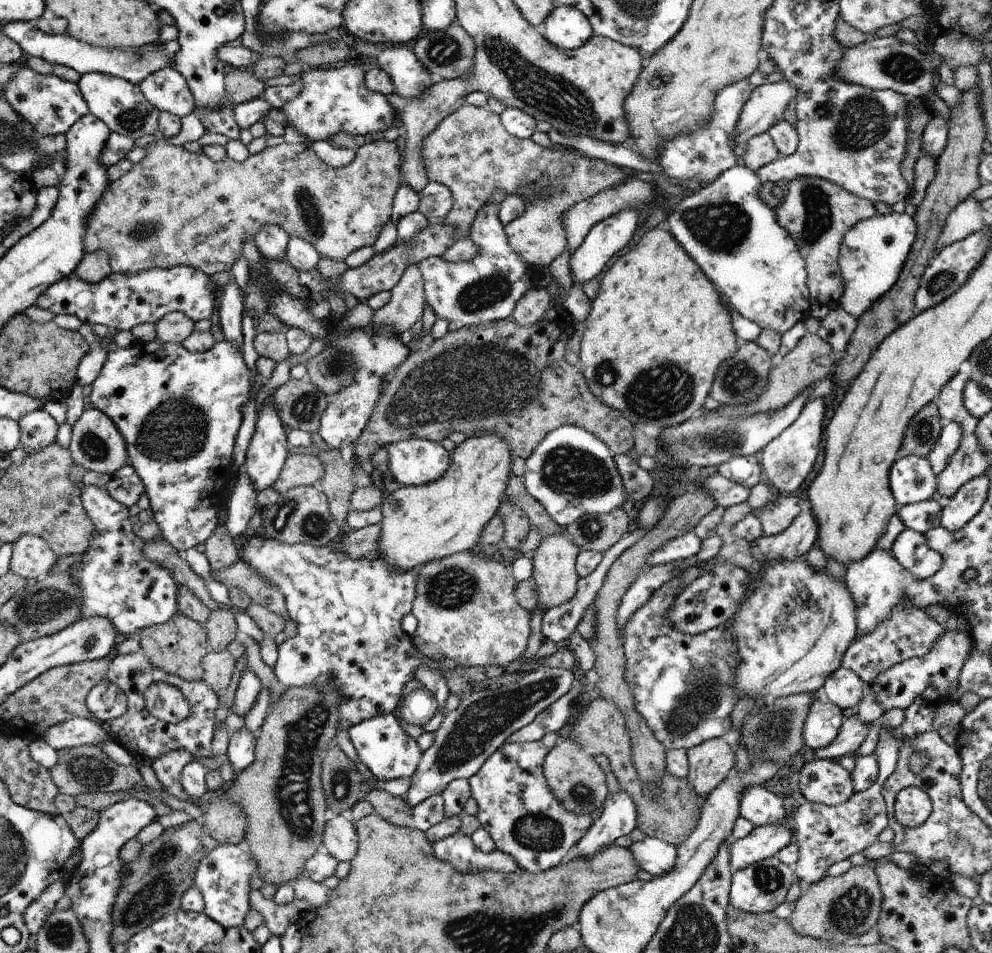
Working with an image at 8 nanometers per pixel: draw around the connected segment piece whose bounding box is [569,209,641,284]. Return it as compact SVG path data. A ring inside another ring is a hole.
M623 209L590 229L582 244L577 246L576 250L573 250L569 260L571 274L576 282L582 284L598 276L609 265L608 262L617 256L616 252L620 252L630 244L630 240L634 238L634 234L638 230L638 214L640 212L634 209Z

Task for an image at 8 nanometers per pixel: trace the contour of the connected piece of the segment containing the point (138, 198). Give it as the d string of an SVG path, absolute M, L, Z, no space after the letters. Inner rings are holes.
M160 137L147 147L148 155L142 161L134 163L133 168L120 179L110 184L105 196L98 202L95 212L87 223L86 252L105 250L111 256L111 266L114 273L135 273L156 267L172 268L178 265L190 265L204 271L207 275L216 274L221 270L230 271L234 262L243 255L242 246L246 238L253 238L264 229L266 225L278 225L288 236L303 238L308 241L317 253L324 258L345 261L347 256L359 248L373 246L381 234L383 226L392 218L393 200L399 184L402 181L400 154L394 141L388 142L368 140L359 149L354 160L349 165L335 169L326 164L316 154L310 142L283 143L276 146L267 146L255 155L249 155L244 162L236 162L230 157L216 162L203 152L191 153L183 146L170 144L166 138Z

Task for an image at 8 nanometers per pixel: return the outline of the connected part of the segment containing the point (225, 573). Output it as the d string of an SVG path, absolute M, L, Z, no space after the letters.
M238 560L222 570L211 568L210 576L216 582L224 584L228 589L239 588L244 591L252 602L281 616L285 622L291 619L285 605L284 595L276 587L269 585L260 574L252 570L244 561Z

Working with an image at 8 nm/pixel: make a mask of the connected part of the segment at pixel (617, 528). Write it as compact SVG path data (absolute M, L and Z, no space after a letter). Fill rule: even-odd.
M622 507L608 513L582 515L565 531L581 550L604 553L628 534L628 515Z

